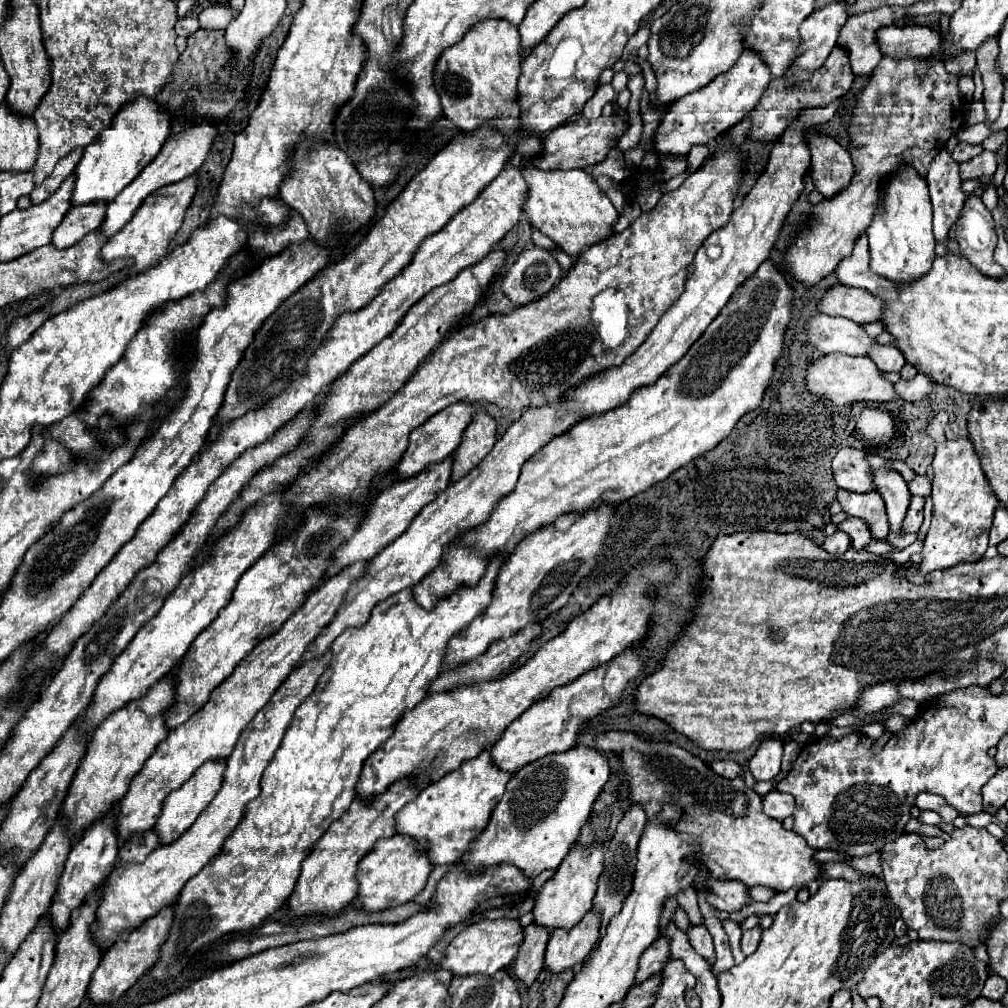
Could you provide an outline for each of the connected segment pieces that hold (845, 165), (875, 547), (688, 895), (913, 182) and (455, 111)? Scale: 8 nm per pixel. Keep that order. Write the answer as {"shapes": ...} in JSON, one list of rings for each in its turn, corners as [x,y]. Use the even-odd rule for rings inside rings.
{"shapes":[[[[811,134],[809,148],[811,148],[811,176],[815,188],[825,198],[837,196],[851,184],[851,178],[855,174],[855,166],[849,152],[843,146],[839,146],[833,138],[823,134]]],[[[875,540],[875,542],[869,544],[864,550],[873,554],[885,555],[895,549],[892,546],[889,546],[885,540]]],[[[690,886],[682,890],[675,898],[679,906],[685,910],[692,924],[700,925],[703,923],[702,914],[698,906],[697,893],[694,887]]],[[[901,166],[897,174],[887,180],[881,206],[883,208],[873,216],[873,222],[867,228],[871,270],[895,284],[919,280],[931,270],[935,260],[931,200],[925,180],[911,166]]],[[[481,20],[479,24],[471,26],[461,42],[443,50],[433,70],[435,88],[441,98],[443,114],[463,132],[473,132],[483,122],[493,126],[495,122],[501,122],[501,128],[511,132],[519,124],[519,106],[515,102],[517,78],[521,74],[519,64],[521,64],[521,52],[519,52],[519,32],[515,24],[509,24],[507,20]]]]}

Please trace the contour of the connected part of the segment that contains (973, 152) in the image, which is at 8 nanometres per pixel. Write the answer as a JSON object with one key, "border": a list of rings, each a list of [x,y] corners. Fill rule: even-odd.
{"border":[[[961,142],[961,144],[957,144],[955,150],[953,150],[953,158],[955,158],[957,162],[965,162],[965,160],[971,160],[973,156],[977,156],[981,150],[983,150],[981,144],[967,144],[967,142]]]}

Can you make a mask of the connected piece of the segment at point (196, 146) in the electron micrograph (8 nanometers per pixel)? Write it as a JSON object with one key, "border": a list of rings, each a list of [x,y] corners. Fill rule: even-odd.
{"border":[[[197,124],[197,128],[193,128],[193,132],[185,132],[185,136],[177,136],[177,140],[171,140],[169,144],[165,144],[161,148],[159,156],[143,168],[141,176],[137,176],[137,180],[133,180],[133,184],[129,184],[129,188],[125,188],[125,192],[121,192],[121,196],[117,196],[117,200],[113,200],[113,204],[109,204],[109,208],[105,212],[105,220],[99,228],[99,234],[105,236],[107,240],[111,240],[127,224],[127,220],[131,220],[131,216],[137,212],[137,208],[149,194],[153,194],[155,190],[159,190],[167,184],[173,184],[173,182],[179,182],[179,180],[191,176],[203,164],[209,148],[213,144],[215,134],[217,134],[217,128],[209,128],[209,124]]]}

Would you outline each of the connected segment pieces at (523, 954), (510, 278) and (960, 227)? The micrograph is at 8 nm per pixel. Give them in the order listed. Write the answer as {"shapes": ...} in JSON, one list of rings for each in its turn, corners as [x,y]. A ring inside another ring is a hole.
{"shapes":[[[[531,922],[525,928],[525,940],[523,940],[521,952],[517,954],[517,960],[515,960],[515,974],[527,986],[531,986],[531,982],[537,978],[539,970],[545,964],[547,940],[549,940],[549,930],[545,926]]],[[[527,246],[503,278],[503,292],[515,306],[543,298],[561,280],[561,266],[545,248]]],[[[971,196],[965,202],[965,208],[961,210],[961,216],[957,220],[957,242],[961,248],[961,254],[985,276],[1001,280],[1007,276],[1007,272],[993,260],[995,250],[995,228],[991,212],[983,206],[981,198]]]]}

